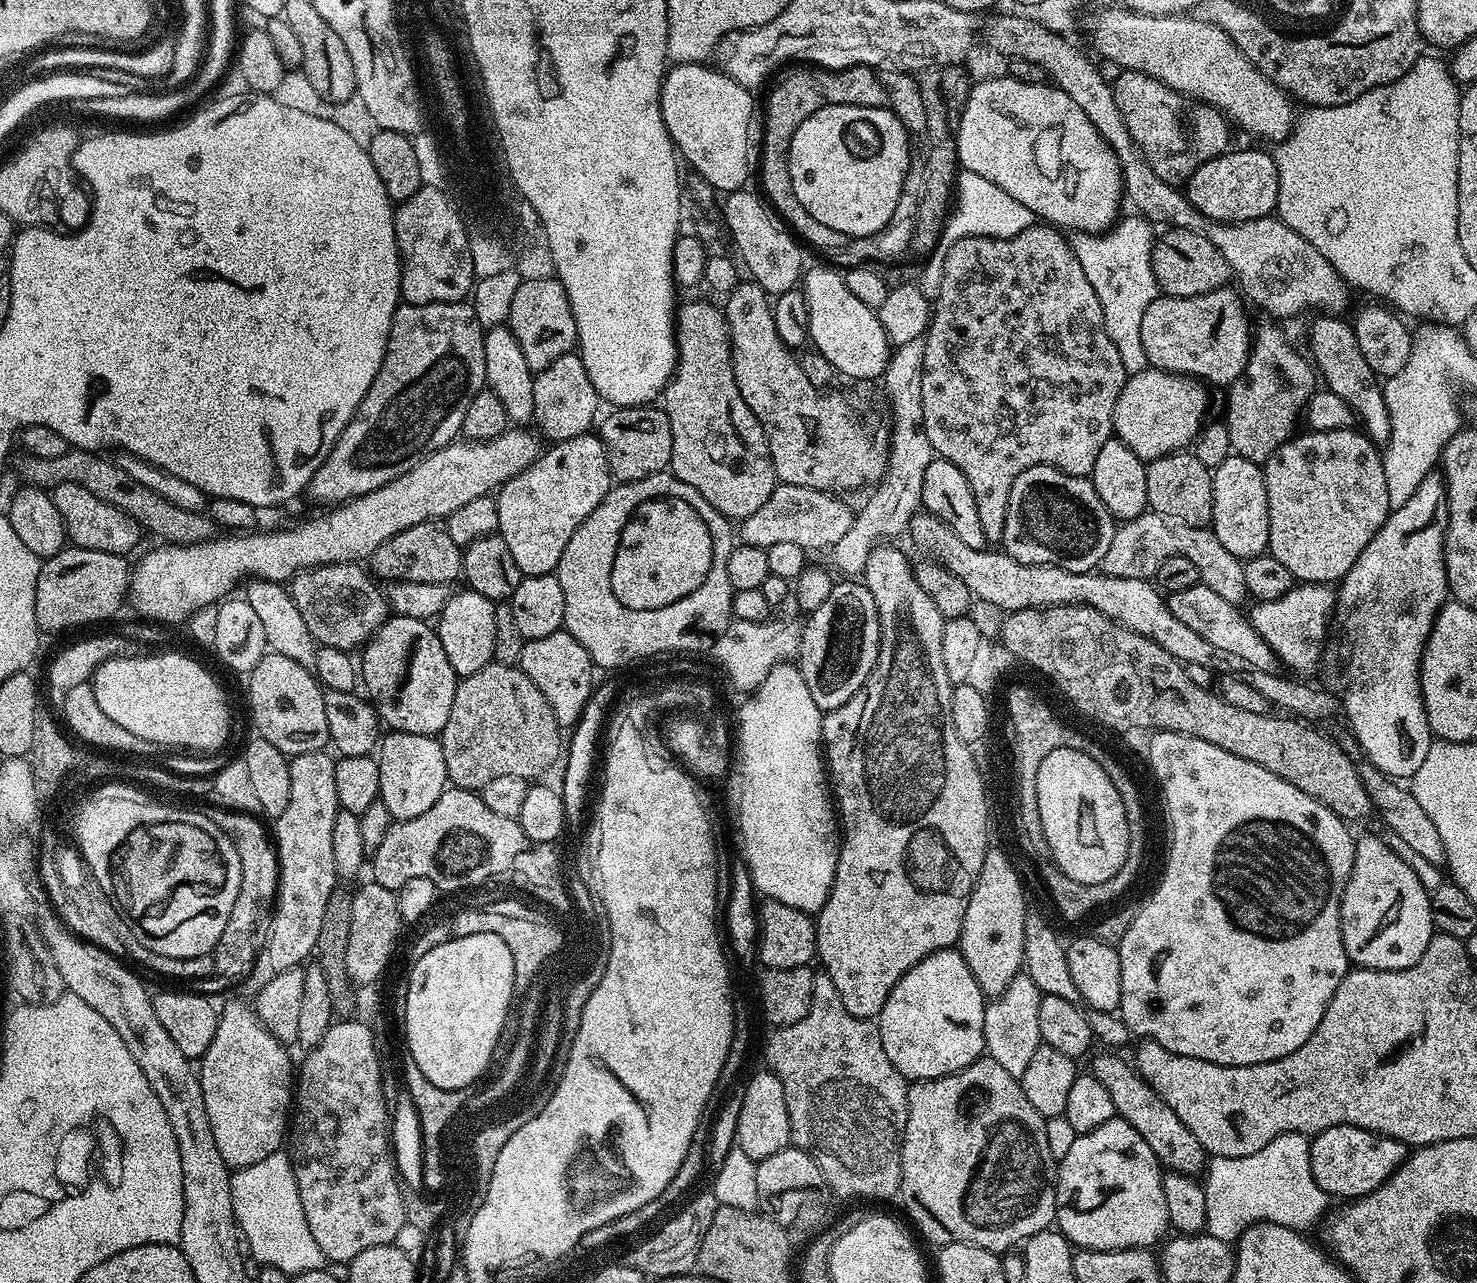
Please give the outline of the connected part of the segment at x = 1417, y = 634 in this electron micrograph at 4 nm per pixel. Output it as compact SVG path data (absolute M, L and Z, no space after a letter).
M1433 470L1418 482L1418 490L1410 494L1406 506L1389 511L1388 521L1339 581L1335 589L1334 628L1340 631L1340 637L1327 645L1322 657L1323 667L1328 667L1327 687L1338 697L1342 712L1344 708L1352 736L1364 751L1364 760L1397 782L1407 781L1415 774L1434 743L1420 689L1420 661L1436 616L1450 596L1444 565L1444 535L1450 532L1450 492L1444 489L1444 480L1438 473Z

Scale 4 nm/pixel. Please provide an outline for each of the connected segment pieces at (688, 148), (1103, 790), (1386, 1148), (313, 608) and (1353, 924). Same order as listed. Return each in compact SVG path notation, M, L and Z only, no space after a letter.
M707 63L671 65L660 85L660 109L666 130L677 153L689 164L695 175L701 176L717 193L741 191L748 180L748 131L752 128L753 93Z
M1073 748L1054 750L1038 766L1038 814L1050 860L1076 883L1100 883L1122 869L1128 848L1128 817L1120 791L1110 782L1109 769L1100 760Z
M1345 1124L1330 1126L1330 1130L1317 1132L1310 1140L1310 1170L1314 1174L1314 1182L1318 1182L1318 1186L1322 1186L1329 1197L1345 1196L1343 1199L1348 1202L1355 1200L1358 1196L1365 1196L1378 1190L1378 1186L1386 1183L1409 1155L1409 1145L1404 1144L1401 1140Z
M356 562L350 564L320 564L316 568L305 568L303 572L292 577L290 593L294 606L302 614L302 619L306 622L306 629L309 630L319 647L333 648L347 653L351 653L352 648L363 649L364 645L372 639L372 635L388 619L390 609L387 595L381 589L379 592L375 584L377 581L367 571L364 573L360 568L363 567Z
M1376 836L1359 837L1356 840L1356 857L1354 858L1354 866L1352 873L1348 875L1348 881L1344 884L1344 893L1340 899L1340 929L1342 930L1342 942L1346 946L1346 954L1349 961L1353 965L1362 968L1377 968L1378 970L1402 970L1414 966L1422 958L1422 954L1426 954L1426 946L1430 946L1434 929L1432 927L1432 898L1429 889L1424 888L1423 883L1419 880L1418 874L1409 864L1409 861L1401 853L1389 844L1387 839L1379 840Z

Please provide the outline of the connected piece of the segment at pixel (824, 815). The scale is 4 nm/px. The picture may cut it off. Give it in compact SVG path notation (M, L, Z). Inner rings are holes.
M781 662L764 676L761 684L756 685L755 692L747 697L748 700L737 714L736 728L734 724L734 763L729 767L726 775L728 782L728 800L736 811L736 820L740 823L740 836L744 839L744 860L748 863L748 872L756 883L761 897L786 902L786 906L794 906L794 910L802 910L809 914L819 913L832 889L836 863L840 853L840 840L838 839L838 812L834 807L834 796L830 791L830 780L826 775L826 757L822 751L822 737L820 735L820 722L822 713L814 698L810 698L810 686L806 686L806 678L802 678L799 667L792 662Z

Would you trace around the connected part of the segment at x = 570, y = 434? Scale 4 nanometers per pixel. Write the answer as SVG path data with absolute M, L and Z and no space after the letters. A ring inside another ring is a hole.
M575 351L554 358L554 362L535 373L535 377L534 424L545 441L559 442L578 438L591 429L588 427L592 423L592 427L597 423L596 411L602 407L602 401L594 390L594 382L590 382L590 374L586 374L586 366L582 366L582 358Z

